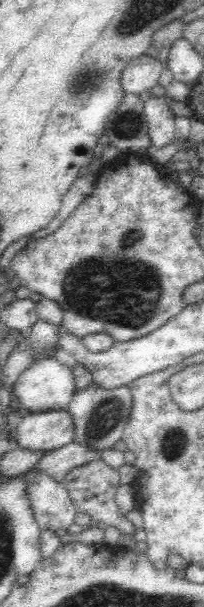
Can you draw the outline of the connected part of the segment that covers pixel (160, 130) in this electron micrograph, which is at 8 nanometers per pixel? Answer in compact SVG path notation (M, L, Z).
M165 95L152 96L144 102L144 113L148 122L148 133L153 148L163 148L175 142L175 113L167 105Z

